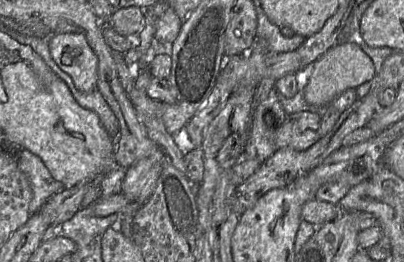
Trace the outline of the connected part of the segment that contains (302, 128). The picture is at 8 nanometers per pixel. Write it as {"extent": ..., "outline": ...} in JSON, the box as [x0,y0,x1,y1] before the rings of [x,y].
{"extent":[275,112,321,151],"outline":[[[315,112],[287,114],[275,137],[276,149],[303,151],[313,146],[320,139],[320,119],[321,115]]]}

